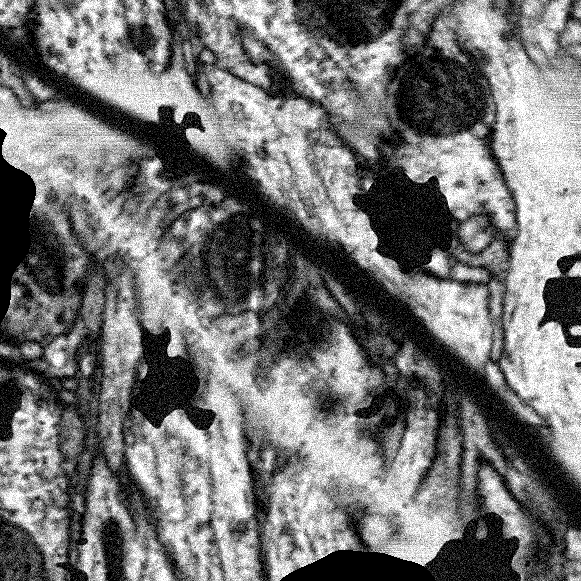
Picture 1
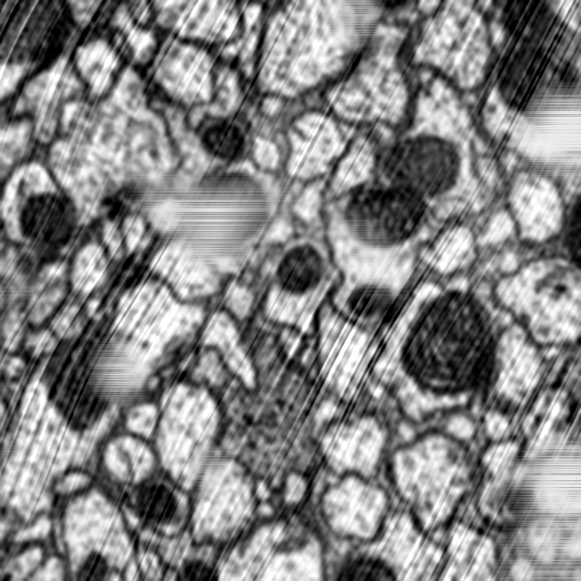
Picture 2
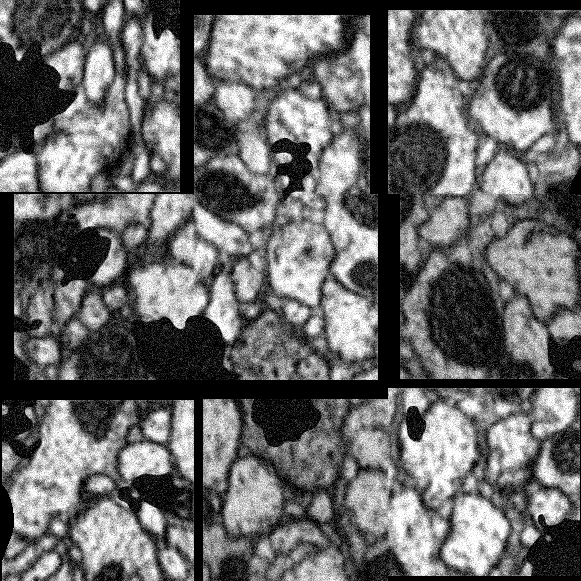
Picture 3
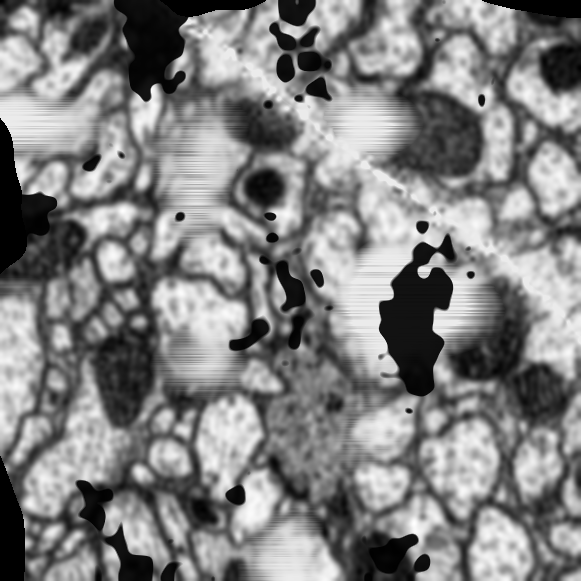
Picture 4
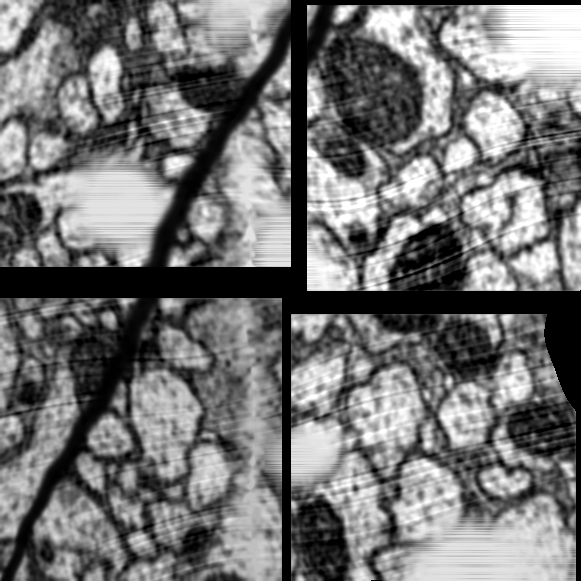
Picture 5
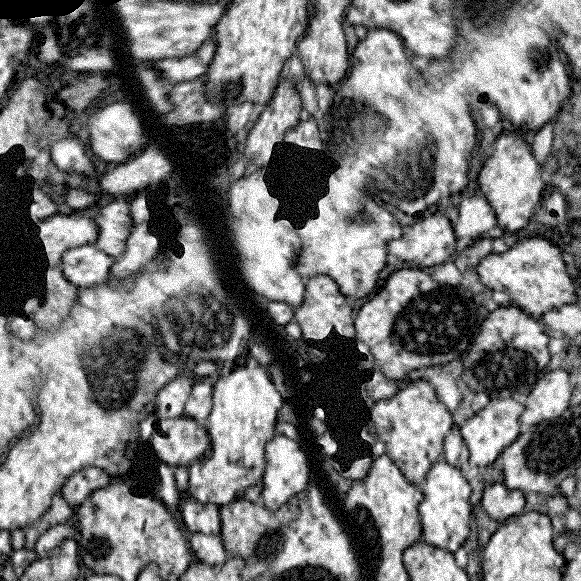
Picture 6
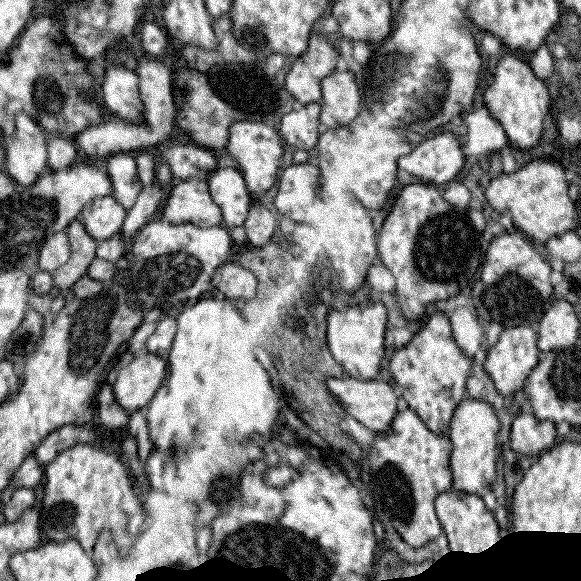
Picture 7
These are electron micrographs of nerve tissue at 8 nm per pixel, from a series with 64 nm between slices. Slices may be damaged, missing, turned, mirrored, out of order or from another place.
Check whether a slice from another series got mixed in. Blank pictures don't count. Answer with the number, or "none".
1

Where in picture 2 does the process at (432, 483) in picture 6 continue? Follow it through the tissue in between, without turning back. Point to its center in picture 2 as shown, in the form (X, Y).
(471, 572)

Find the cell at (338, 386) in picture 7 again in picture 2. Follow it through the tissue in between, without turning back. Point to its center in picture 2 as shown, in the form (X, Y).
(355, 509)

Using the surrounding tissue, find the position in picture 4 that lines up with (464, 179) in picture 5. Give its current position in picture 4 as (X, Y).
(515, 230)

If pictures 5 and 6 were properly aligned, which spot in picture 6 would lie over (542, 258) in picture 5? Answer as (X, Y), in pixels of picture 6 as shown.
(574, 320)

